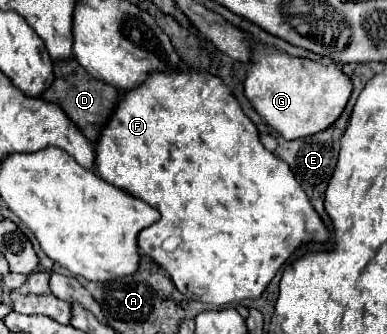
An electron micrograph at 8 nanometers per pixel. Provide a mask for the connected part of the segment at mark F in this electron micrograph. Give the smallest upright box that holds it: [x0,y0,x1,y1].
[95,71,329,307]

